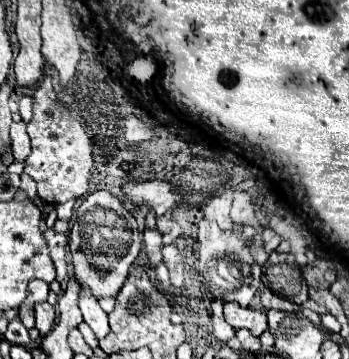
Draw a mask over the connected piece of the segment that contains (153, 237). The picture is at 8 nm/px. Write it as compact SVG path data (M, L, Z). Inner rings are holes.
M156 229L144 231L144 251L152 267L156 267L162 261L162 235Z

